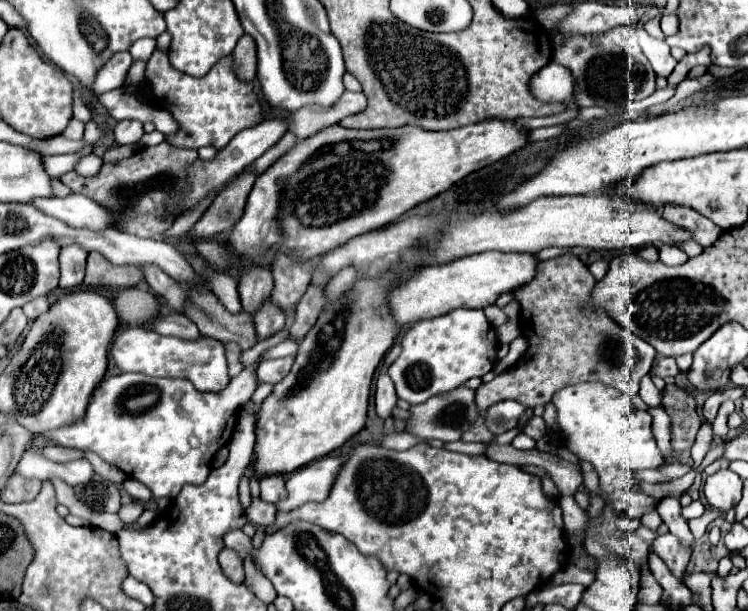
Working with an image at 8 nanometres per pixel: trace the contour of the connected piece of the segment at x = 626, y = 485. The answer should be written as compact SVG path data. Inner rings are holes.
M583 382L561 388L551 402L557 408L555 420L563 434L563 444L571 454L597 470L599 490L613 512L625 518L641 518L643 514L657 510L657 500L641 492L641 484L637 484L635 476L637 470L663 464L663 456L651 432L651 416L637 410L629 396L611 386L603 386L601 382Z

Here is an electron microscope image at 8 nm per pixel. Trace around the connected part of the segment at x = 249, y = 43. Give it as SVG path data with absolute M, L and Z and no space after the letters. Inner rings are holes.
M243 36L233 50L233 70L239 80L251 82L257 74L257 52L251 36Z

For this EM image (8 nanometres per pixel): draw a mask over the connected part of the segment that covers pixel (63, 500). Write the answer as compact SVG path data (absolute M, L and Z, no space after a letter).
M51 480L53 486L55 486L55 492L57 492L57 502L59 504L65 504L67 508L71 508L75 502L77 502L77 496L73 492L73 488L69 484L65 484L63 480Z

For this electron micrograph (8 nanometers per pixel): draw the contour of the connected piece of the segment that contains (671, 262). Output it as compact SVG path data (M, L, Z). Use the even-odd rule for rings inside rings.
M654 242L653 245L659 250L659 259L668 266L677 266L689 259L685 252L675 246L667 246L660 242Z

